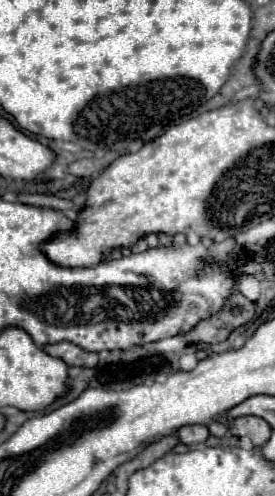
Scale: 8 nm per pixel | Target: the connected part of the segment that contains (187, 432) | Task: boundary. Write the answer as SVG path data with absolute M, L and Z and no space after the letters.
M186 425L186 427L180 427L178 429L178 439L180 443L184 445L198 445L198 443L204 443L208 439L208 427L204 425Z

